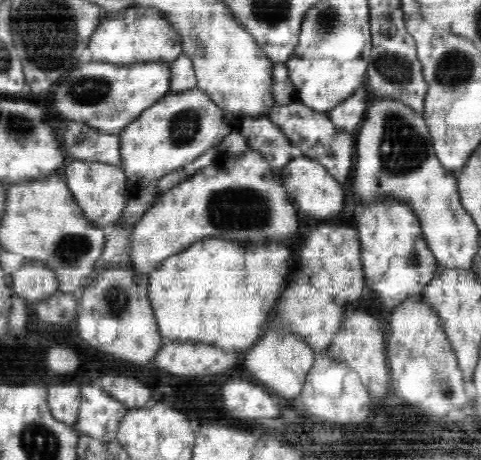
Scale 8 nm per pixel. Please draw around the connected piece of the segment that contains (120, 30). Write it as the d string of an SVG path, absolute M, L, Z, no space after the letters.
M154 7L137 8L132 24L126 24L123 16L106 15L93 32L88 50L92 61L106 61L112 64L134 64L136 61L173 61L184 54L178 32L166 20L164 14Z

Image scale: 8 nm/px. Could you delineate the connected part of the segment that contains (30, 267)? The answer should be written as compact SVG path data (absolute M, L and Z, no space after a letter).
M26 260L11 276L12 285L9 287L13 294L24 298L28 304L44 301L46 297L59 292L56 272L44 261Z

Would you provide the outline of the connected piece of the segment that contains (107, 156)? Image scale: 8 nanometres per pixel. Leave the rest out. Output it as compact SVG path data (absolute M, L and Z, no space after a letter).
M67 121L62 136L66 137L68 161L105 161L112 165L122 163L119 134L100 132L88 128L88 125L80 128L77 121Z

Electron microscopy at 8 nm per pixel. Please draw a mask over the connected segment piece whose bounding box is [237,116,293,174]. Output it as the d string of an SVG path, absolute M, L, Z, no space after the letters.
M242 116L237 130L245 137L249 148L257 150L266 159L272 172L278 174L280 168L292 160L291 142L270 118Z

